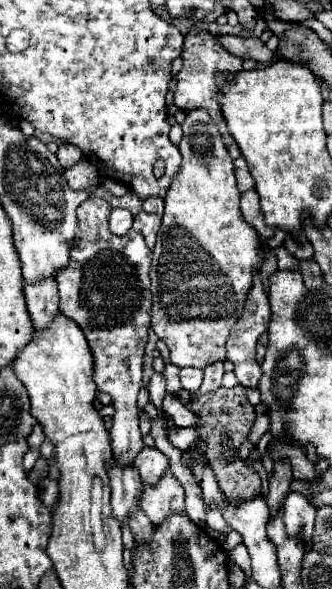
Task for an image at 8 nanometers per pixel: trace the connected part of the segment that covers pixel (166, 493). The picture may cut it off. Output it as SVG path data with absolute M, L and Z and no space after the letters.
M166 473L156 487L144 485L142 489L140 509L150 517L154 525L172 513L184 513L184 489L172 473Z

